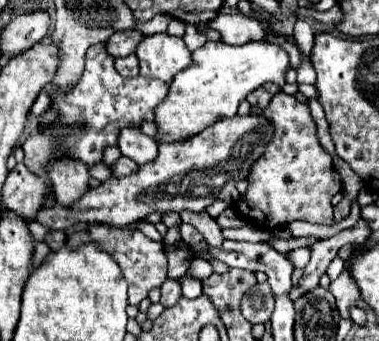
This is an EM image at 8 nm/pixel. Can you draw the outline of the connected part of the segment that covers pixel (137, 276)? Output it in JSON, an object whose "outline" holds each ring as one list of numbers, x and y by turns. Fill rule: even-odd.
{"outline":[[90,225,90,229,70,235,66,243,70,247,78,247,82,243,98,243,102,249,110,251,110,255,116,259,116,263,122,267,122,273,128,281,128,303,138,305,144,297,148,297,148,291,154,287,160,287,166,277,166,252,164,245,148,239,142,231,132,227,110,227,110,225]]}

